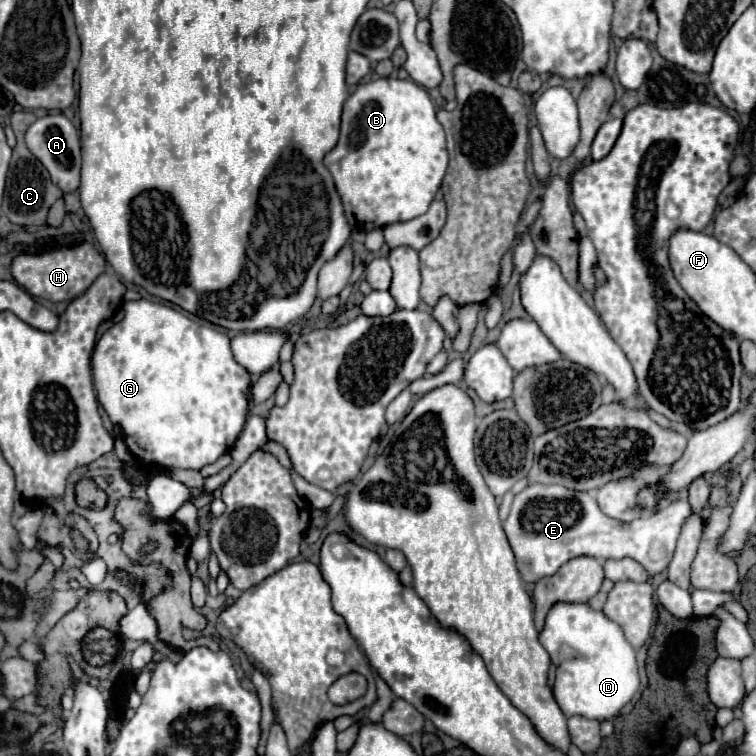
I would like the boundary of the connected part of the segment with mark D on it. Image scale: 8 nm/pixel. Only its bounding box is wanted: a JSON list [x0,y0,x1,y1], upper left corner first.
[540,604,638,720]

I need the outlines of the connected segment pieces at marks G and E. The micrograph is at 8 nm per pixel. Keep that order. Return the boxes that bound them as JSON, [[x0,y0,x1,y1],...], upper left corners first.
[[92,298,250,470],[504,484,692,582]]

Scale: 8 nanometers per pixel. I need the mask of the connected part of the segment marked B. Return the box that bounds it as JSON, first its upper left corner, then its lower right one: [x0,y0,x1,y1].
[324,76,448,232]

